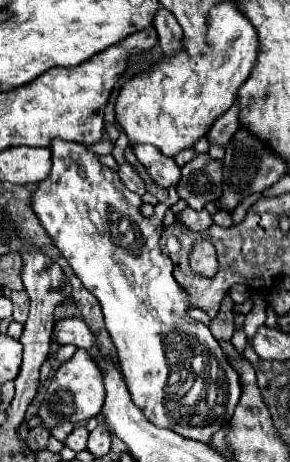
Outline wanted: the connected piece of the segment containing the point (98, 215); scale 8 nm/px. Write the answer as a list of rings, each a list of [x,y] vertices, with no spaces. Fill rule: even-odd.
[[[56,138],[50,150],[52,172],[38,184],[38,190],[32,196],[32,206],[62,256],[70,262],[74,274],[100,300],[106,330],[118,350],[120,368],[134,404],[144,410],[146,418],[158,428],[168,428],[180,436],[208,442],[216,430],[230,422],[242,390],[238,374],[232,370],[210,328],[188,318],[188,294],[172,276],[172,260],[160,252],[162,218],[168,206],[158,204],[156,212],[146,218],[140,212],[142,198],[130,192],[118,172],[102,166],[98,156],[82,144]],[[198,378],[202,380],[202,386],[194,386]]]

